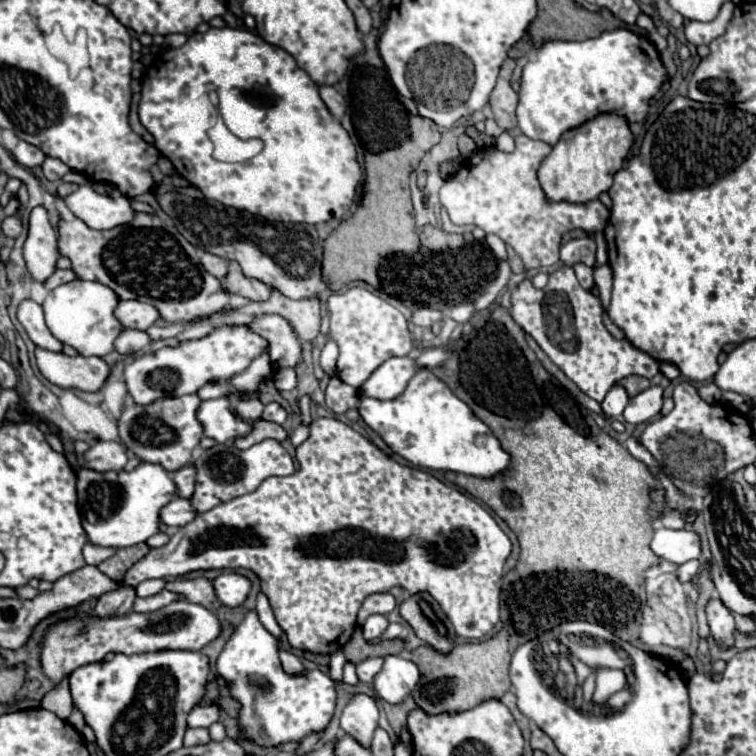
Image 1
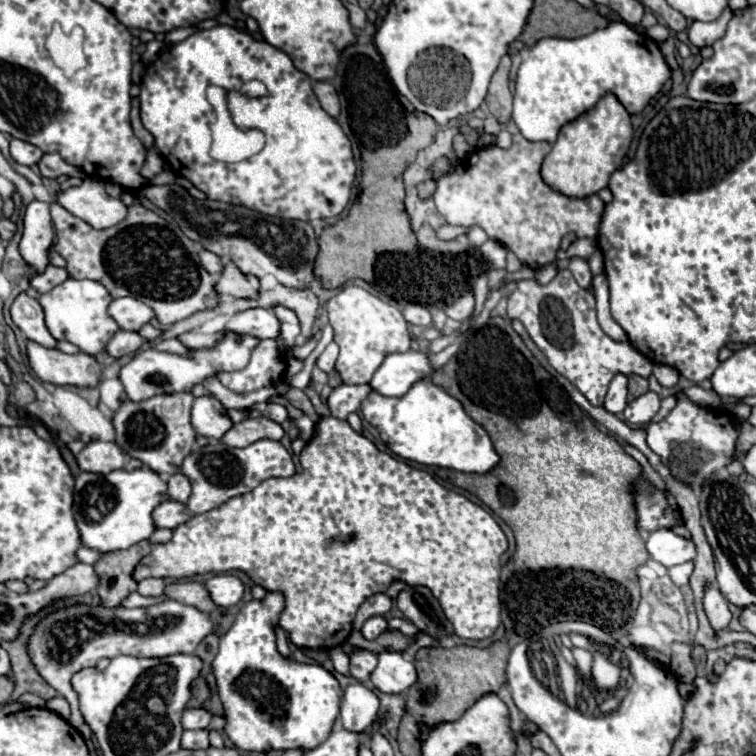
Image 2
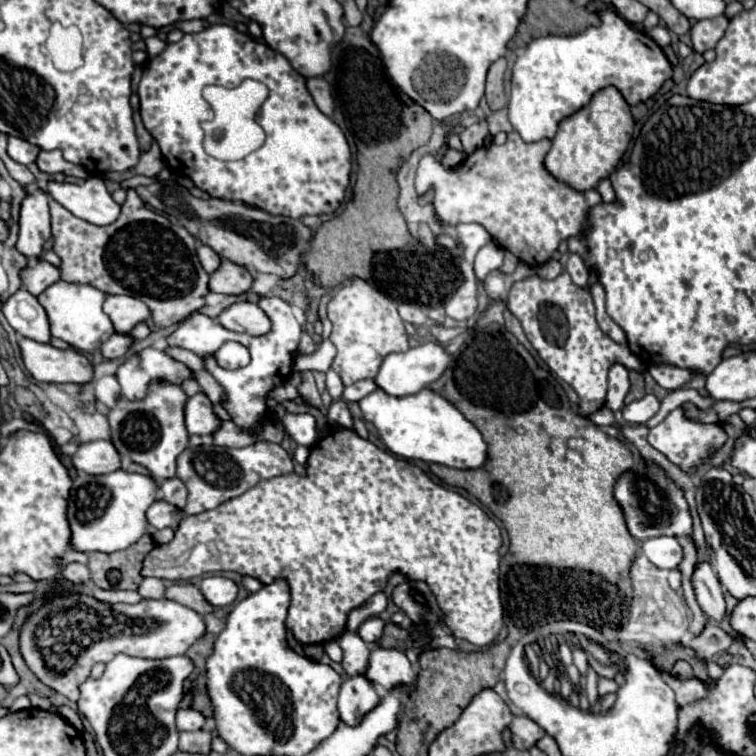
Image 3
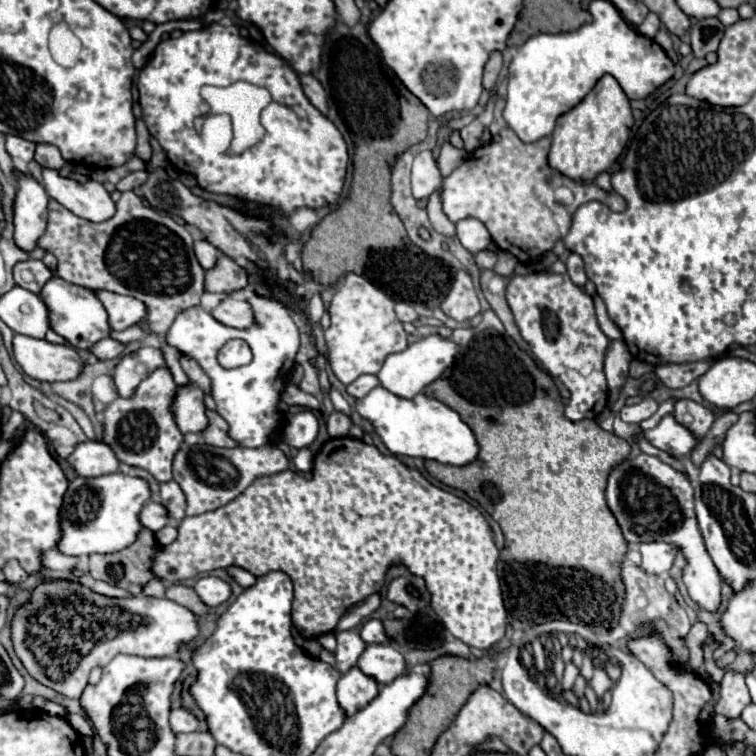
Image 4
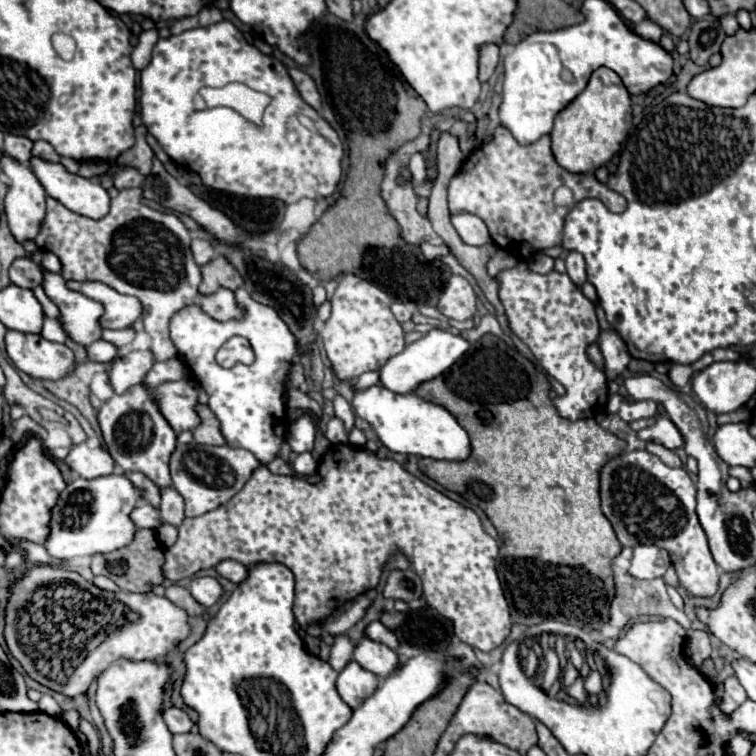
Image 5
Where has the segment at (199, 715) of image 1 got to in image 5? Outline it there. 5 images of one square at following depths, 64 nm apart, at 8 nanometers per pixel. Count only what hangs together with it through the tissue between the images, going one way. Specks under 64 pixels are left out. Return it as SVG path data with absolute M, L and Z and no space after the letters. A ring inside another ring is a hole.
M168 708L162 712L164 714L164 722L168 726L168 730L172 734L182 734L182 732L190 732L194 728L194 722L188 718L188 714L180 708Z

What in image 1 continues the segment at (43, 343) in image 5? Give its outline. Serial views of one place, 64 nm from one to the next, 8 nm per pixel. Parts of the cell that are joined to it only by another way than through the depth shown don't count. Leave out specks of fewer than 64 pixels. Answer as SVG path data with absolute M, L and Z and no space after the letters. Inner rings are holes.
M36 348L34 356L40 374L66 390L78 388L84 392L98 392L110 374L110 366L98 356L66 356L44 348Z

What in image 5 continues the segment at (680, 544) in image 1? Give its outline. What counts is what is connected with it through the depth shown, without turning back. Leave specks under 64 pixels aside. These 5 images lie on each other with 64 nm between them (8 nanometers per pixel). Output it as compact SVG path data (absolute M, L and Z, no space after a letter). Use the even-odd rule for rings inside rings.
M636 546L628 574L640 580L652 580L664 576L668 566L670 566L670 556L666 550L660 550L658 546Z

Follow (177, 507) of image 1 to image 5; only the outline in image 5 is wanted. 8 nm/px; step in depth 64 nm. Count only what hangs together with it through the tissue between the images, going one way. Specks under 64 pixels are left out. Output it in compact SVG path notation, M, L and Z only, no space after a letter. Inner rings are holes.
M138 502L138 506L132 510L130 514L132 522L136 524L136 528L150 528L156 530L162 522L160 522L160 512L154 510L154 506L150 506L148 502Z

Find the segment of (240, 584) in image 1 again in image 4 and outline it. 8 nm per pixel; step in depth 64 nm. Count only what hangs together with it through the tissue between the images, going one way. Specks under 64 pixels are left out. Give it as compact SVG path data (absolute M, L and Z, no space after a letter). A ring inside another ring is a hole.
M204 576L194 584L196 594L206 606L218 606L230 598L230 586L214 576Z

